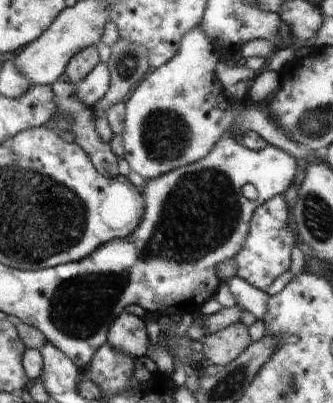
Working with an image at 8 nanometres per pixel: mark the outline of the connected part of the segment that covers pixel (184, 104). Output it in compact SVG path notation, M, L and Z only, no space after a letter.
M196 26L182 38L176 56L148 74L130 93L129 100L125 102L121 135L123 158L128 162L131 172L138 172L146 180L152 180L170 170L193 164L216 148L222 132L228 134L234 130L245 133L252 130L262 136L268 145L293 154L296 158L309 160L314 156L308 147L288 138L269 113L262 112L254 105L236 108L226 100L215 72L215 66L221 58L204 36L202 26Z

